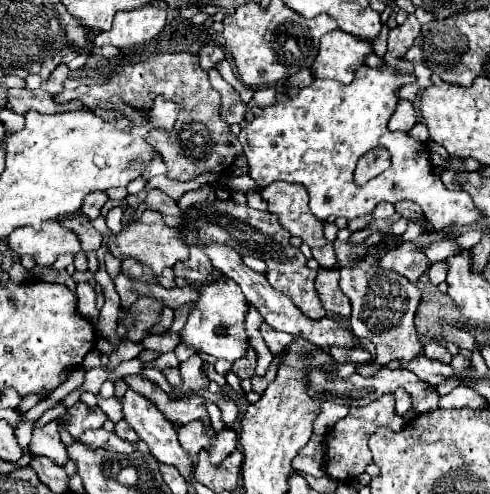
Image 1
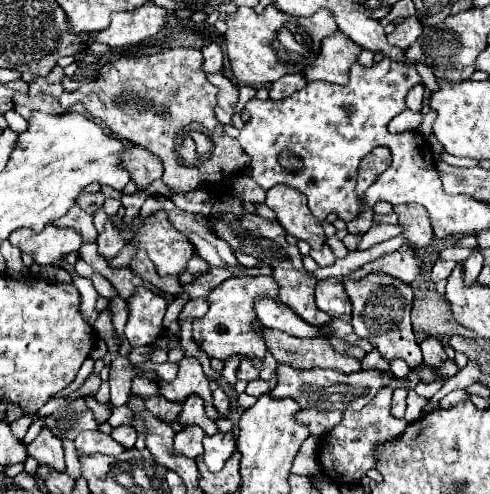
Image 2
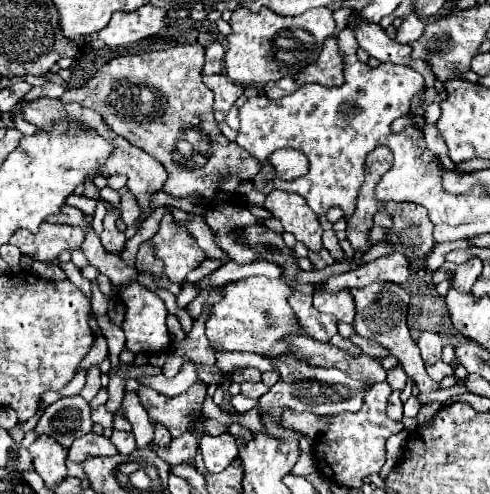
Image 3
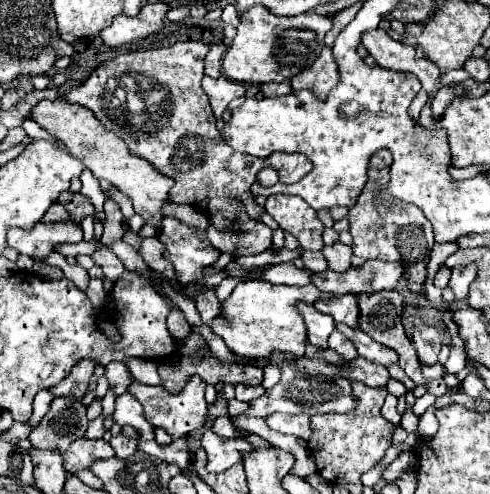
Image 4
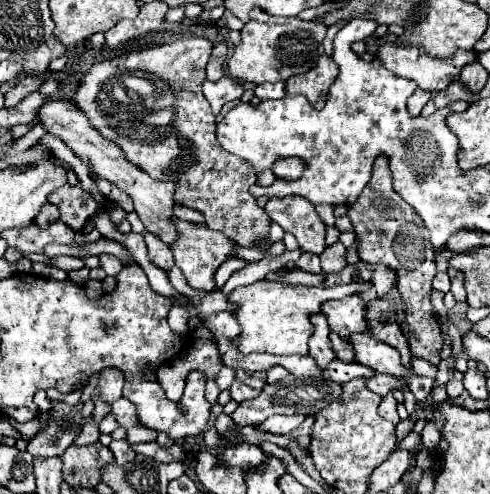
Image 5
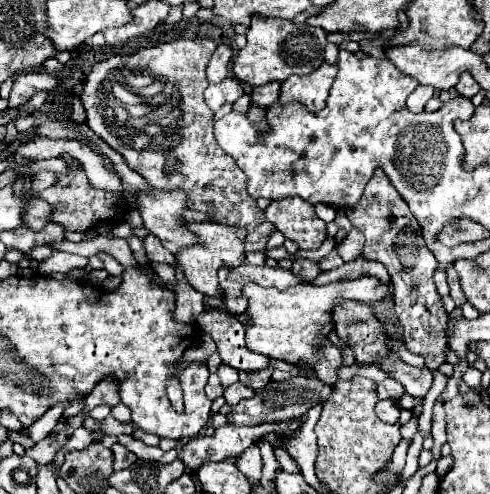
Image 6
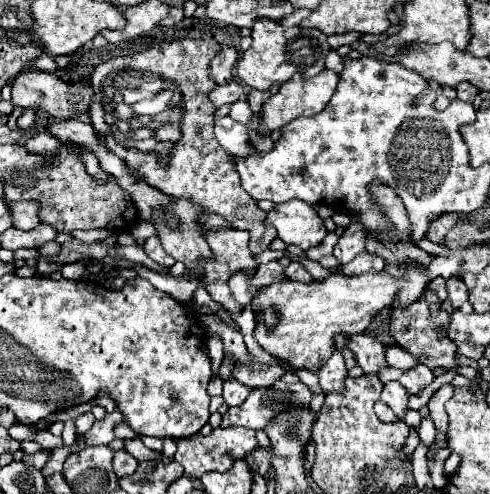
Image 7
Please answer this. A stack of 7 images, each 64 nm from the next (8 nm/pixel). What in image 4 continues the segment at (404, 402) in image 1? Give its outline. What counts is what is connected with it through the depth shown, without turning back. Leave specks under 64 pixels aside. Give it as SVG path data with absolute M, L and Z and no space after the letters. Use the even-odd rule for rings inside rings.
M389 393L384 406L382 406L382 416L386 420L390 420L392 424L396 424L396 426L400 424L400 412L398 412L397 404L398 398Z

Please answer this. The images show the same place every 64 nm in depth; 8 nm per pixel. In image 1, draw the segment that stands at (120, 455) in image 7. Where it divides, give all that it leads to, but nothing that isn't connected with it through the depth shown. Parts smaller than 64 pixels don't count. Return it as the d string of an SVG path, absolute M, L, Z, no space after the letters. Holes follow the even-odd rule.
M124 418L116 424L116 434L118 434L120 438L126 438L128 442L134 442L134 444L138 442L138 434L130 428L130 424L128 424Z

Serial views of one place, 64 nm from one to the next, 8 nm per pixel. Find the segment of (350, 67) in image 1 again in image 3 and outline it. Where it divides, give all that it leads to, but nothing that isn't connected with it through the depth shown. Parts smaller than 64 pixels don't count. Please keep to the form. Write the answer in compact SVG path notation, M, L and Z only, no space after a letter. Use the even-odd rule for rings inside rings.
M328 36L324 40L320 58L314 64L310 64L308 68L304 68L296 76L296 82L300 86L310 84L310 82L318 82L322 86L340 86L340 84L344 84L342 68L344 68L344 62L342 62L342 52L338 48L338 38Z

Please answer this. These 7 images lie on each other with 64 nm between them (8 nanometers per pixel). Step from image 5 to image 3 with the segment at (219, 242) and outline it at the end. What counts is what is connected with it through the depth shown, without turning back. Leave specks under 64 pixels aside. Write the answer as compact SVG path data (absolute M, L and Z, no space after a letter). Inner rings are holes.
M168 212L160 220L160 230L150 238L150 244L154 246L156 258L164 262L164 274L178 284L204 260L204 252L196 240L192 240L184 228L178 228Z

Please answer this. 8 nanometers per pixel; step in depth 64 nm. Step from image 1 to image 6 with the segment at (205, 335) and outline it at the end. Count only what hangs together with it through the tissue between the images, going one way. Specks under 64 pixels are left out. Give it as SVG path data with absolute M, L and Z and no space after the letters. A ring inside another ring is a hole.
M362 276L358 280L340 280L326 286L298 284L288 290L264 288L260 284L246 284L242 294L248 298L246 314L250 322L246 324L246 348L270 358L280 358L290 364L314 366L320 356L316 356L318 336L328 336L332 330L330 312L332 306L342 298L362 300L374 304L388 294L388 286L382 286L374 276Z

